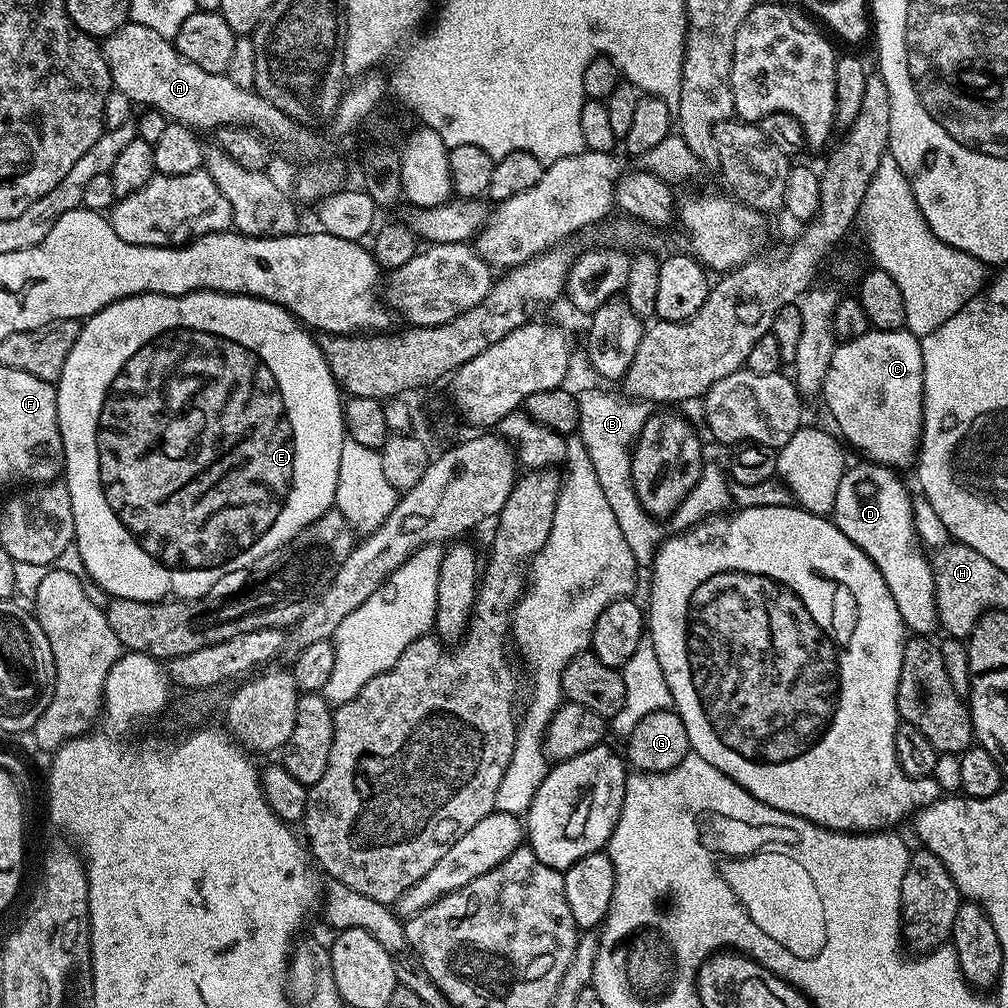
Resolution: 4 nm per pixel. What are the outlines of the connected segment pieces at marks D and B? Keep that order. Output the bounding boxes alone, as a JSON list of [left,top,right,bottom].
[[830,462,940,634],[579,388,666,570]]

